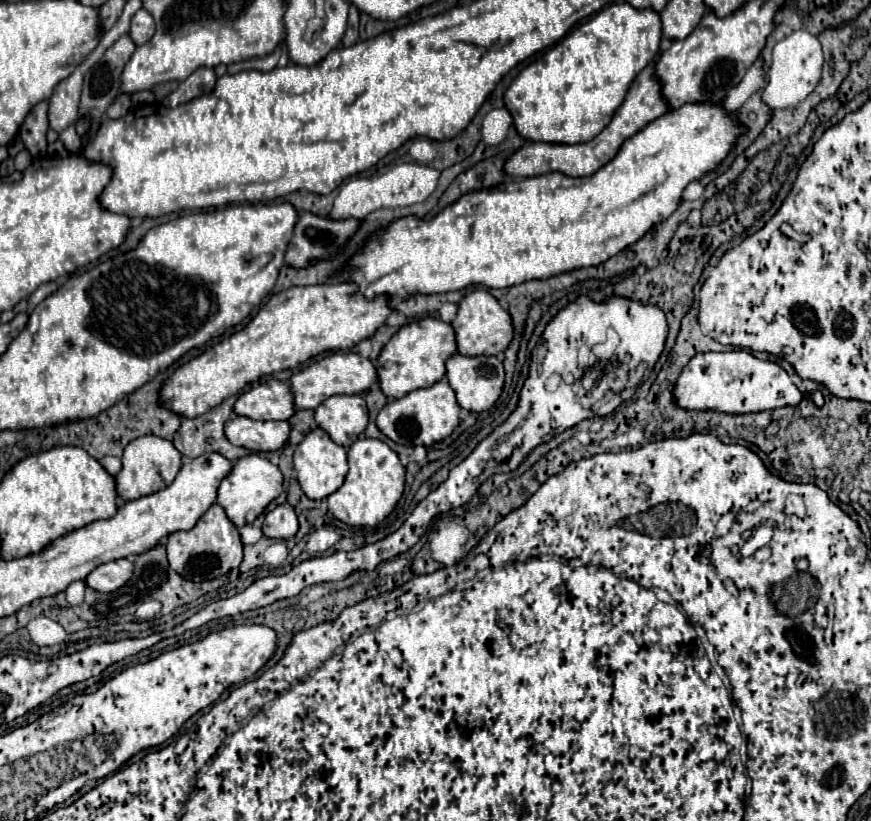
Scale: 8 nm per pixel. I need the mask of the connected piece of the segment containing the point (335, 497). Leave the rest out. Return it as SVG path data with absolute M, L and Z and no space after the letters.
M366 437L356 439L348 447L348 465L350 465L350 471L346 475L344 485L326 499L328 511L346 525L358 525L360 527L360 525L376 525L376 523L380 523L396 507L396 503L400 501L400 497L404 493L404 465L400 463L398 455L384 441L366 439Z

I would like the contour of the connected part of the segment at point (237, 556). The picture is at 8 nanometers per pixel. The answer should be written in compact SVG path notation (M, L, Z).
M214 503L190 531L172 533L167 539L166 552L170 567L190 581L206 581L222 577L242 563L240 533L218 503Z

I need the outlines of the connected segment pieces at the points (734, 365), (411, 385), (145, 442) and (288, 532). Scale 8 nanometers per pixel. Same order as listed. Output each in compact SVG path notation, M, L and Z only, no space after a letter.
M748 351L698 353L682 369L674 385L674 401L686 411L720 411L728 415L746 415L784 405L798 405L804 395L790 381L788 373L770 361L756 359Z
M426 317L426 319L406 323L392 335L392 339L384 345L382 353L378 355L376 371L378 371L378 383L382 393L388 399L400 399L414 389L432 387L434 383L444 379L446 375L444 363L454 353L456 353L456 339L454 339L452 325L436 317Z
M154 435L138 437L138 439L130 441L128 447L124 449L122 469L116 475L118 497L122 501L134 501L144 495L152 495L156 491L162 491L174 481L180 467L182 467L182 455L178 453L178 449L170 441L166 441L162 437L154 437Z
M288 503L274 507L272 511L266 513L262 531L264 531L266 537L272 537L272 539L290 539L290 537L294 537L296 531L298 531L296 511Z

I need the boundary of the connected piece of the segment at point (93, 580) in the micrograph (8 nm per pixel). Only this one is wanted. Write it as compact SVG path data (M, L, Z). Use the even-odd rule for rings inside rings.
M116 559L116 561L108 561L98 565L88 577L86 577L86 585L92 587L94 591L116 591L118 587L122 587L132 575L132 561L128 559Z

